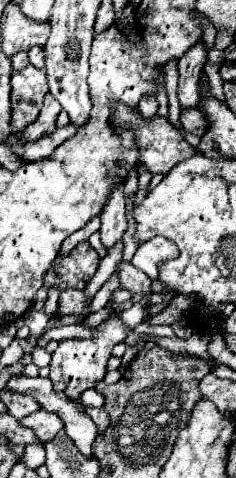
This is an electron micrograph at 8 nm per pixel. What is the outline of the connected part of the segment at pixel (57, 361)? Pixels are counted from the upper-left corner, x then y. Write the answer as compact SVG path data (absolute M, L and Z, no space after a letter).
M110 317L108 321L104 321L98 327L98 335L90 337L90 339L68 339L68 341L60 341L58 349L52 353L52 361L50 361L50 379L52 381L64 381L66 387L66 395L70 399L78 399L82 391L92 389L106 373L106 361L112 353L112 347L116 343L122 343L126 337L128 329L122 325L122 321L116 317Z

